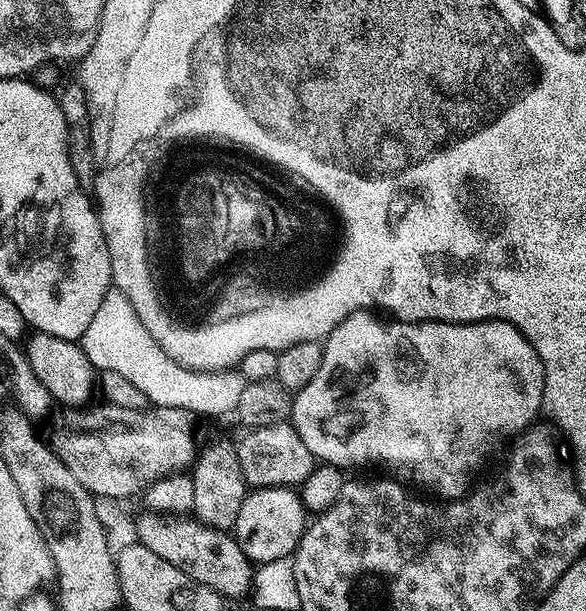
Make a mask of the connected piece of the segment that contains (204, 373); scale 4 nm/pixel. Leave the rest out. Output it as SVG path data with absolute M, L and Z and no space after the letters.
M111 288L106 294L106 299L100 304L100 312L96 312L96 317L92 319L92 324L88 324L88 329L84 331L84 336L80 340L80 345L84 356L88 356L88 360L94 365L95 371L101 372L107 370L108 372L120 372L120 376L124 376L131 384L136 384L136 388L140 388L140 392L144 392L147 403L163 406L164 408L184 408L185 410L193 412L195 415L201 414L229 414L233 415L239 403L240 396L243 395L244 388L247 384L246 377L236 368L228 370L189 370L187 366L182 366L176 360L172 360L172 356L168 356L164 352L164 348L160 348L160 344L156 344L156 340L152 340L152 336L148 332L148 328L144 328L144 324L140 324L140 316L136 316L136 312L128 308L128 303L124 292Z

